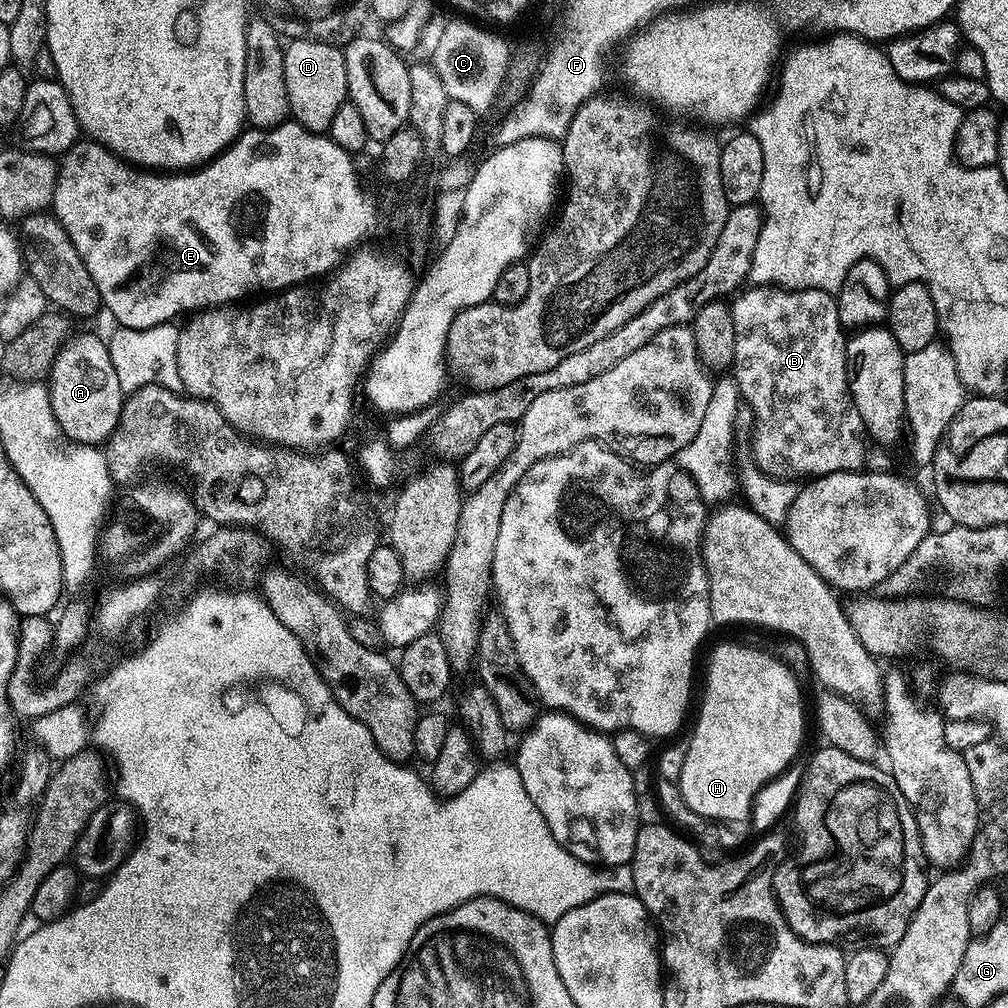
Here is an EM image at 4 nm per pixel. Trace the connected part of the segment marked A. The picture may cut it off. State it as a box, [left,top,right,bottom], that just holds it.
[46,336,126,446]

